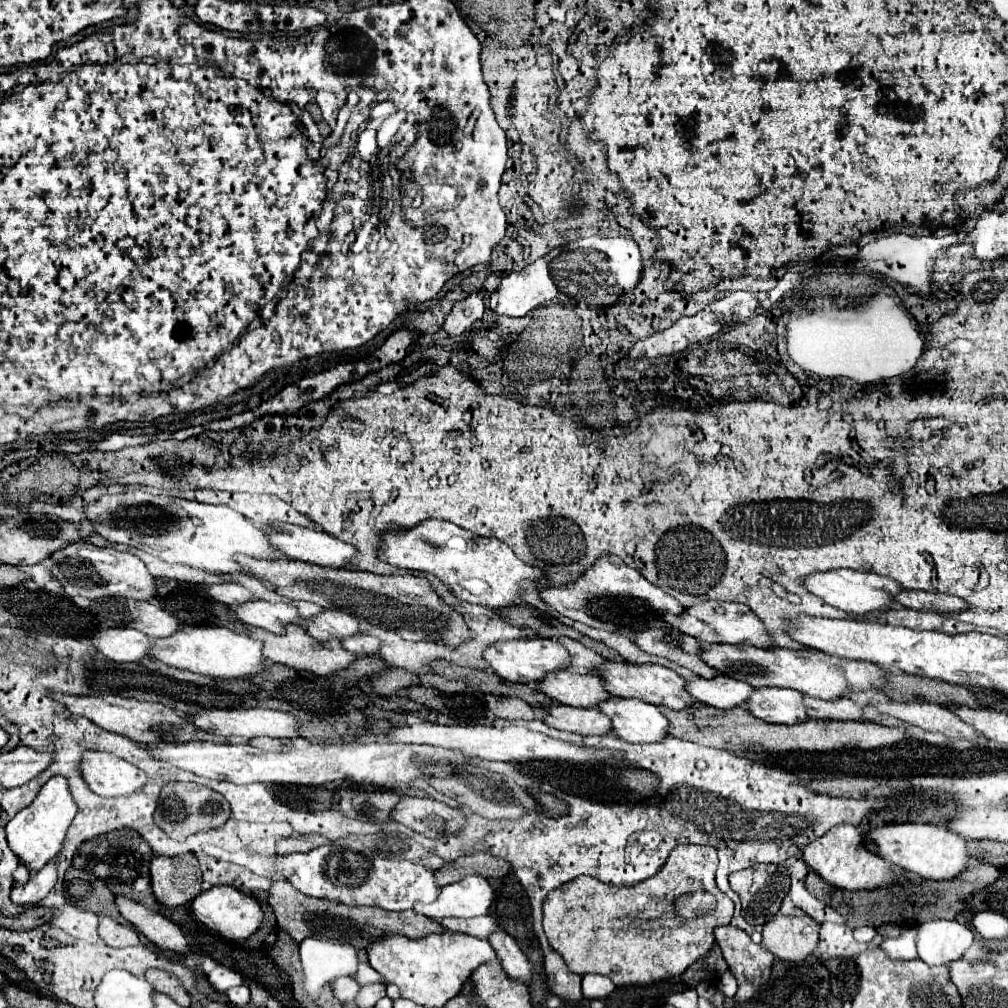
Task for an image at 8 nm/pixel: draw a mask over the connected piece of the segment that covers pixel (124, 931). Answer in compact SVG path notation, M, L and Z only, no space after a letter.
M100 918L100 926L98 932L102 936L102 940L112 946L112 948L124 948L124 946L134 946L138 944L138 932L130 926L118 924L112 918Z

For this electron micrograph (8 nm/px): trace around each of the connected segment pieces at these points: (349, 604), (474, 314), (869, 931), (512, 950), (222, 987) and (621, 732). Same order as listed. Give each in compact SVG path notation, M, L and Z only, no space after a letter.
M242 558L242 562L246 562L246 572L250 576L262 580L268 590L280 596L342 610L350 616L364 618L374 626L394 630L404 640L436 640L448 646L458 646L472 636L464 618L446 606L426 580L416 576L378 576L372 572L324 568L298 560L266 562L258 558Z
M484 288L480 292L470 294L468 298L464 298L462 302L456 302L450 310L450 314L444 320L444 330L452 336L462 334L468 326L472 326L476 320L482 318L484 314Z
M860 926L854 930L854 938L864 944L870 944L874 936L876 936L876 928L872 928L872 926Z
M494 930L494 934L490 934L488 942L494 948L496 956L502 960L502 966L510 978L520 980L524 984L532 982L530 962L522 954L522 950L518 948L518 944L512 936L508 936L504 930Z
M218 964L218 966L208 974L208 982L210 982L218 992L226 992L228 988L240 986L244 980L242 980L242 976L240 976L236 970Z
M610 696L598 710L612 722L612 732L630 744L660 742L668 732L668 720L658 706L634 698Z

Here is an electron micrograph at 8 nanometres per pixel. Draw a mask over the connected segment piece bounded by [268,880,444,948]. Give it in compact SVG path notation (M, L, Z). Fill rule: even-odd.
M276 880L270 886L268 904L274 908L278 926L284 928L296 942L302 942L308 936L322 938L322 940L336 940L352 944L354 948L366 948L372 940L384 936L384 934L406 934L408 938L420 938L430 932L442 932L444 928L424 914L418 914L414 910L400 910L400 912L388 912L378 910L378 906L344 906L342 902L330 902L320 898L310 898L286 880Z

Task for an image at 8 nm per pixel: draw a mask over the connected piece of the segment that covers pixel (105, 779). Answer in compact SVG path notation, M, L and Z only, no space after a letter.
M86 752L80 770L88 788L98 796L126 796L148 780L140 768L108 752Z

